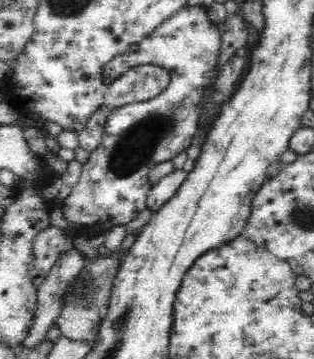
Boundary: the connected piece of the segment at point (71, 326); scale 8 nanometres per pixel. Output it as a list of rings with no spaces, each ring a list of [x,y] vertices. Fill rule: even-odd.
[[[116,225],[105,231],[106,241],[104,246],[111,251],[115,251],[114,256],[104,258],[99,256],[96,260],[85,263],[83,271],[77,275],[77,279],[69,283],[65,301],[61,307],[61,315],[57,319],[56,325],[61,330],[61,335],[71,339],[83,339],[92,343],[99,335],[99,329],[103,319],[108,312],[110,289],[112,288],[114,277],[121,262],[117,259],[117,250],[122,239],[125,237],[125,226]]]

